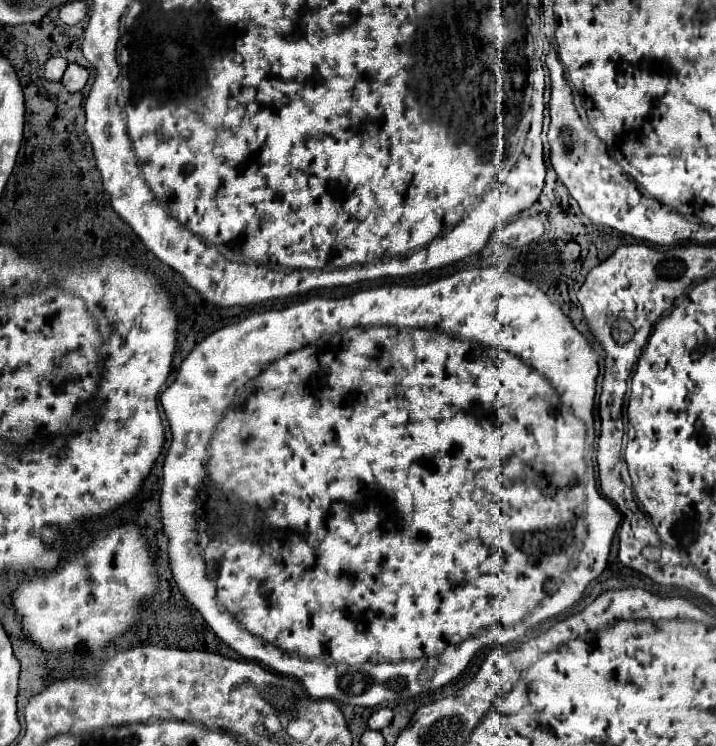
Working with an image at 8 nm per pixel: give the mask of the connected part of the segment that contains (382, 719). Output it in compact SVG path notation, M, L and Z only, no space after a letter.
M379 708L379 710L375 710L375 712L371 714L371 718L369 718L369 728L371 728L371 730L381 730L381 728L389 726L391 720L393 720L393 710L391 710L391 708Z

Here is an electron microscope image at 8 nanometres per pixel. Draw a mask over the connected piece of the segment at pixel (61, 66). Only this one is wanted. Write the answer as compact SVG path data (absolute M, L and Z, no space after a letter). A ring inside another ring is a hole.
M49 58L45 64L45 78L51 82L59 82L63 78L65 68L67 68L65 58Z

